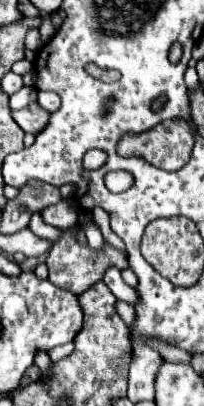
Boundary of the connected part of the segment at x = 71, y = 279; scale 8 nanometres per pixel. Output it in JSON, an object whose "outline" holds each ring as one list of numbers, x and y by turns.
{"outline":[[70,229,64,231,64,235,62,235,62,239,60,239,60,245,54,245,54,247,50,249,50,253,48,253,48,257,46,257,46,265,48,265,48,271,50,271,48,281,52,281,52,283,58,285,60,289,66,289,66,291,76,293,76,295,82,293,82,291,86,291,86,289,88,289,90,285,94,285,96,281,100,281,108,265,116,265,118,269,128,267,126,257,124,257,120,251,112,249,110,245,106,245,102,253,94,253,90,247,78,245,78,243,74,241,74,237,70,235]]}

